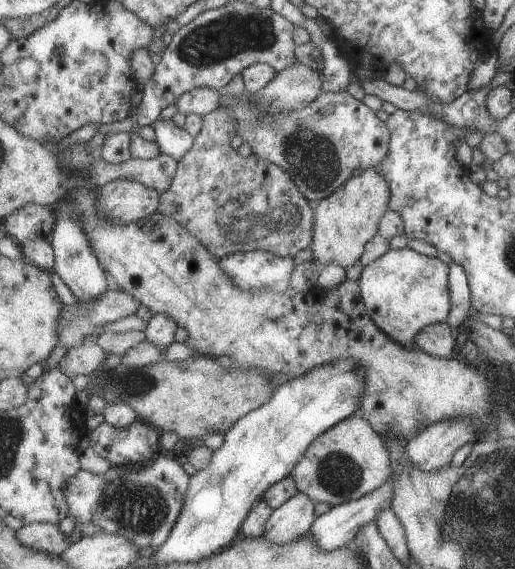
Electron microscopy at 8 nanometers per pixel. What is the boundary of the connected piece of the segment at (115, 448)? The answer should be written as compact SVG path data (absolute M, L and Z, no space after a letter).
M135 419L127 430L115 430L103 421L97 428L85 433L89 437L91 448L100 457L108 460L110 466L142 465L161 452L160 432L139 419Z

